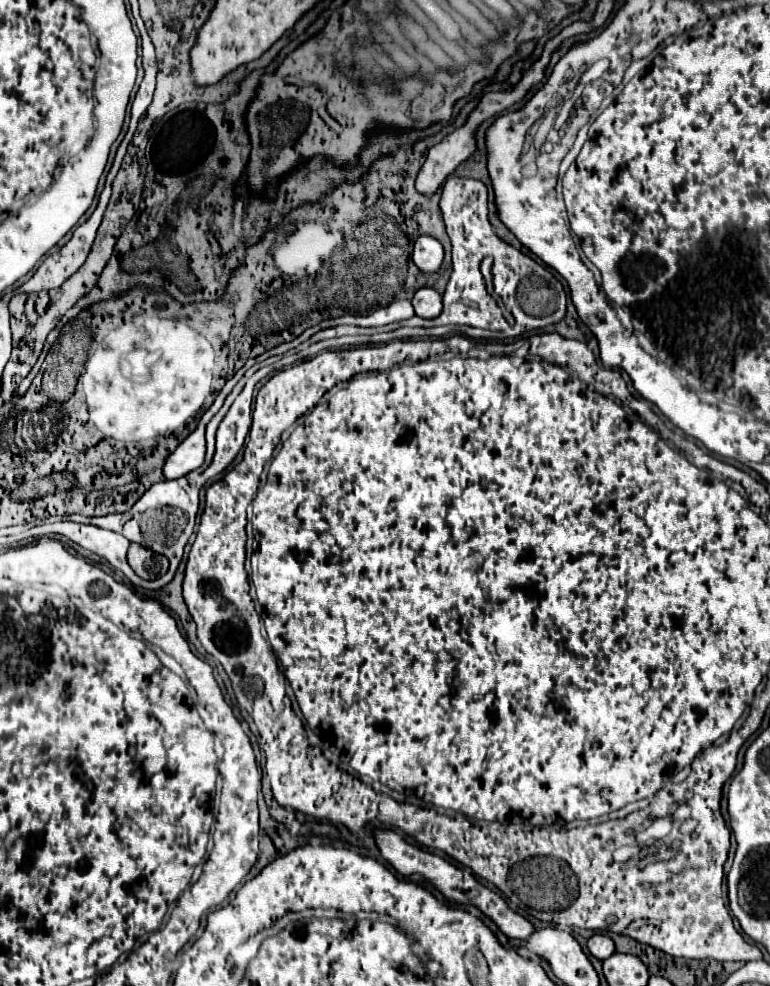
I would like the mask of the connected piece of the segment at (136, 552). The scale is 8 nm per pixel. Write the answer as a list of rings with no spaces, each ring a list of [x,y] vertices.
[[[131,543],[131,547],[129,547],[127,561],[133,567],[133,571],[143,579],[157,579],[157,577],[165,575],[169,569],[167,557],[163,557],[143,545],[135,545],[135,543]]]

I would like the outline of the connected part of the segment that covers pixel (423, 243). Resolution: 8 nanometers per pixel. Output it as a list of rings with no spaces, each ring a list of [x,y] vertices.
[[[421,235],[413,245],[413,261],[425,273],[433,273],[443,263],[443,245],[429,235]]]

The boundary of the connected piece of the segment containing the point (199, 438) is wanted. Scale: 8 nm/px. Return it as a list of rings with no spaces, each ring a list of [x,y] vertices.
[[[221,391],[217,395],[217,399],[213,401],[213,405],[201,415],[197,429],[167,457],[165,467],[163,467],[163,473],[167,479],[179,479],[179,477],[187,475],[189,471],[203,465],[203,461],[205,461],[205,427],[213,419],[213,415],[221,409],[223,401],[225,401],[225,391]]]

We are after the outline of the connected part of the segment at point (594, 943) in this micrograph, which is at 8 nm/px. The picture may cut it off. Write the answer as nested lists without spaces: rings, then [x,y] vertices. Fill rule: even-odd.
[[[593,935],[589,941],[587,941],[587,947],[589,947],[589,951],[591,951],[591,955],[593,957],[597,957],[597,959],[607,959],[607,957],[611,957],[613,953],[615,953],[615,943],[607,937],[607,935]]]

